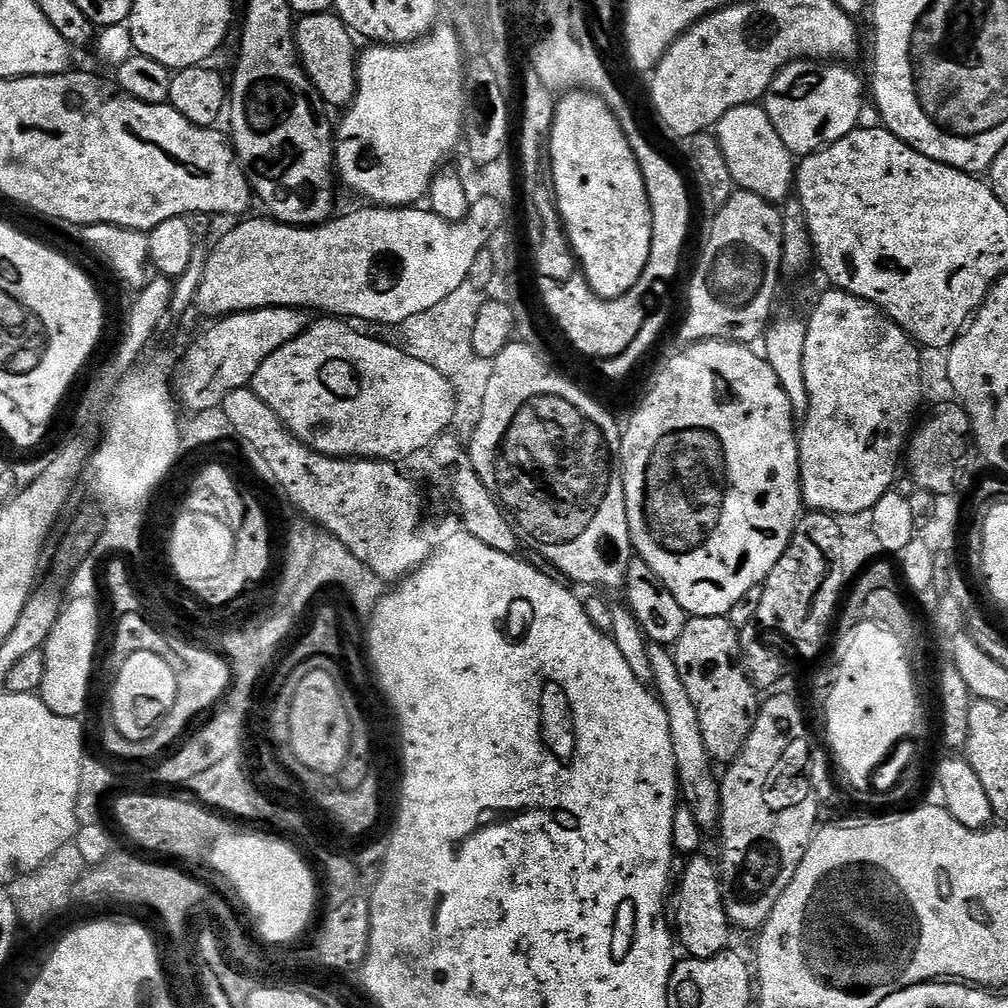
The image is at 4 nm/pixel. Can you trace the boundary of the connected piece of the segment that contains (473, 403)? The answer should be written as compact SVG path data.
M467 281L430 310L406 319L398 332L402 336L401 347L408 356L434 366L449 380L456 394L452 428L464 440L471 439L477 429L486 388L493 373L493 360L484 359L474 352L475 319L485 301L483 291Z

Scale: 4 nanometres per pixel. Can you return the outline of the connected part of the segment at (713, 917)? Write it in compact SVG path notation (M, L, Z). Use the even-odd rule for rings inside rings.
M705 854L687 857L687 864L681 874L681 884L674 893L676 899L676 920L674 916L674 936L685 948L687 955L694 960L714 958L729 947L728 939L734 929L728 922L724 909L724 895L720 889L717 863Z

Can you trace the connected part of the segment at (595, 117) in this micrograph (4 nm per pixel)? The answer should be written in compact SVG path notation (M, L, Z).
M572 90L559 97L547 139L552 157L555 207L563 221L579 271L592 288L592 293L601 301L616 300L626 295L642 277L650 257L650 202L647 200L642 170L632 153L628 135L599 96L584 90Z

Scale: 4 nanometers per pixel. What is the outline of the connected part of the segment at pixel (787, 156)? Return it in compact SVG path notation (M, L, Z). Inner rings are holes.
M759 103L730 110L717 122L714 135L720 141L722 154L726 154L726 166L730 166L732 183L737 189L758 194L758 198L769 202L783 202L793 195L796 164L792 151L778 138L778 130L774 130Z

